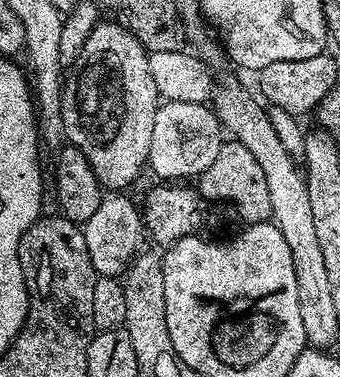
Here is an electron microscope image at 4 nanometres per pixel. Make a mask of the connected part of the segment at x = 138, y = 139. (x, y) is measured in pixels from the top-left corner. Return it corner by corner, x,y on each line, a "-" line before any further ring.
99,22
90,31
62,85
62,119
69,146
80,149
103,188
118,193
147,166
152,145
152,124
160,96
149,69
149,54
142,42
121,22

